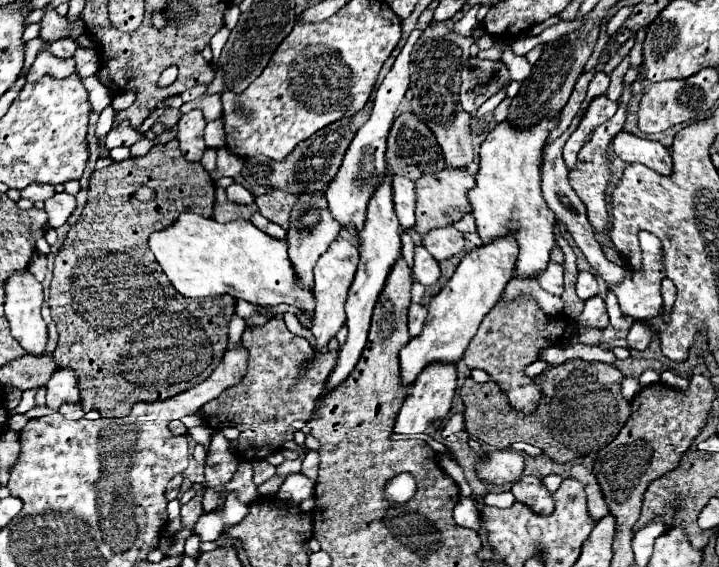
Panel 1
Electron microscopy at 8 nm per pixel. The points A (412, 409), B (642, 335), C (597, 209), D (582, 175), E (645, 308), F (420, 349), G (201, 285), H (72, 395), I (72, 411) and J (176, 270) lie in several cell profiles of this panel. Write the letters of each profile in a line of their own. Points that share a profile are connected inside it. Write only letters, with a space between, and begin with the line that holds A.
A
B
C D
E
F
G J
H
I

